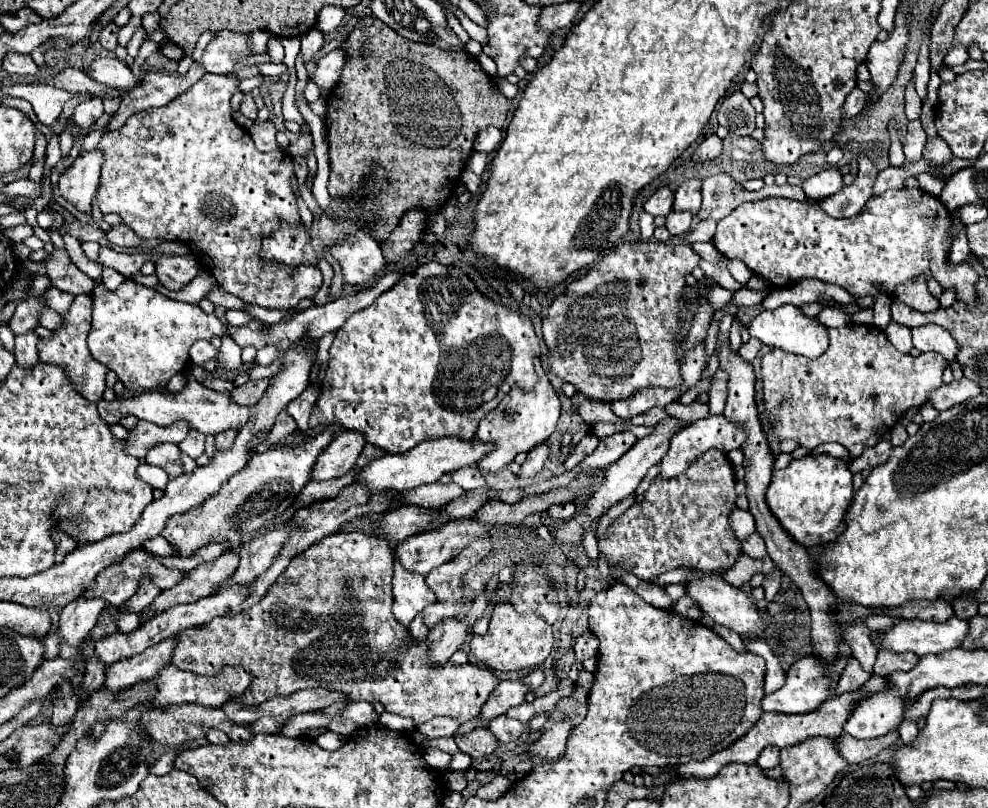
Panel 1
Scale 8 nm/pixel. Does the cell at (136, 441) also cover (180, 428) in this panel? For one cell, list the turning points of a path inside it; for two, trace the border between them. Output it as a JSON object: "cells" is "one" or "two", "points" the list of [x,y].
{"cells":"one","points":[[158,437]]}

